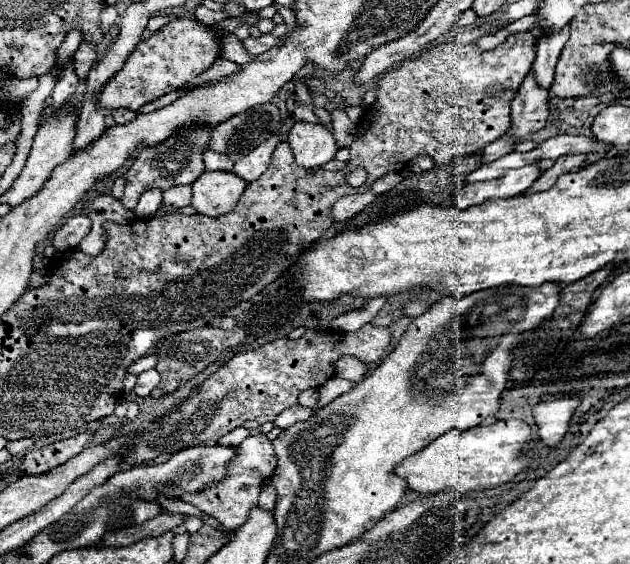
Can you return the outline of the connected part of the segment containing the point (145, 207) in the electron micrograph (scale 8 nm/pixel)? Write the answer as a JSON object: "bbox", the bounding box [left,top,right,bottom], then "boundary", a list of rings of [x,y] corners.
{"bbox":[135,189,163,219],"boundary":[[[149,189],[141,195],[139,199],[139,205],[135,207],[135,215],[139,219],[147,219],[151,217],[163,203],[163,195],[161,195],[161,189]]]}

